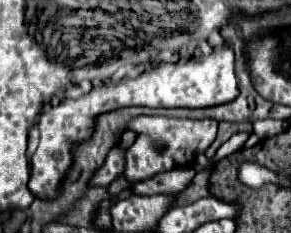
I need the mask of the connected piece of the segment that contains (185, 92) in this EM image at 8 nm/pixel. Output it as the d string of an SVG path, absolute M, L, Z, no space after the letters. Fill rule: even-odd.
M225 41L223 47L217 47L211 51L211 55L205 57L191 57L187 61L159 61L147 67L143 73L139 73L135 79L121 79L119 83L101 83L91 87L89 93L83 93L77 99L65 97L57 105L47 105L43 109L43 115L39 117L39 131L41 141L37 151L33 153L33 169L29 179L29 189L35 193L35 197L55 197L59 189L59 181L67 175L67 169L71 165L71 153L69 147L75 141L87 139L93 129L93 117L119 109L129 105L145 105L145 107L209 107L219 103L229 103L239 95L237 79L233 73L235 65L235 53L233 47Z

